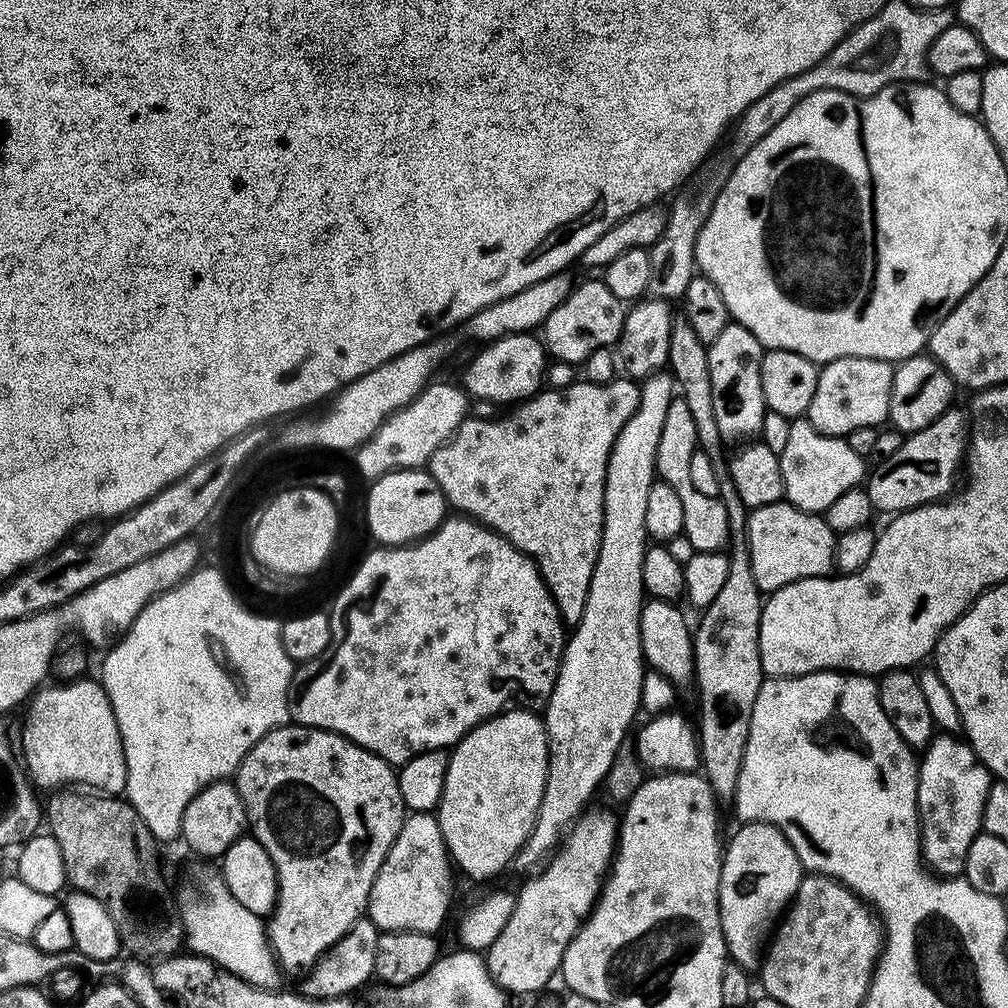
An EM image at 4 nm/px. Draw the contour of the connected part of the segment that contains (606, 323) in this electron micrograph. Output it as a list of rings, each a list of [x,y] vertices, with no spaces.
[[[603,279],[577,283],[569,296],[546,318],[542,326],[542,339],[553,361],[565,360],[568,364],[580,364],[588,360],[599,348],[608,348],[617,343],[622,334],[626,315],[625,301],[614,298]]]

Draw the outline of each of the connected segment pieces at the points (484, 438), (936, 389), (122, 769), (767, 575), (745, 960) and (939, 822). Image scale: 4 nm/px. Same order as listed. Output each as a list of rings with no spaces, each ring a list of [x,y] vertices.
[[[631,378],[619,379],[608,380],[605,384],[568,384],[549,392],[541,390],[517,403],[516,413],[505,420],[466,418],[430,461],[433,478],[457,513],[479,520],[536,561],[560,616],[568,626],[576,625],[582,618],[594,562],[598,558],[604,525],[608,455],[640,401],[640,384]]]
[[[921,354],[899,361],[892,374],[890,390],[888,420],[891,427],[901,434],[911,434],[930,426],[942,413],[953,407],[952,395],[956,391],[956,381],[950,378],[947,370],[931,354]]]
[[[90,679],[57,683],[53,686],[54,688],[41,687],[27,705],[28,717],[24,720],[20,740],[24,743],[25,754],[28,755],[28,768],[32,771],[32,776],[40,788],[56,790],[61,786],[87,786],[104,794],[120,794],[127,789],[128,767],[118,722],[110,706],[110,698],[106,694],[103,683],[96,681],[95,684]]]
[[[787,502],[751,509],[748,513],[748,549],[754,582],[761,593],[777,592],[790,582],[826,576],[836,562],[836,538],[823,515],[804,512]]]
[[[744,822],[739,825],[741,828],[732,836],[732,841],[727,841],[726,847],[723,849],[724,861],[720,867],[720,917],[722,918],[722,930],[726,938],[726,946],[728,947],[728,955],[730,960],[738,966],[747,970],[759,969],[762,963],[762,957],[766,951],[766,945],[770,940],[770,933],[777,927],[778,921],[783,917],[786,909],[791,905],[793,898],[802,879],[802,869],[800,867],[800,859],[798,854],[794,854],[794,846],[790,846],[790,842],[781,834],[772,824],[761,824],[759,822]]]
[[[936,734],[923,749],[918,760],[918,794],[916,809],[920,815],[920,846],[925,865],[941,878],[956,878],[963,873],[966,854],[970,854],[970,842],[979,836],[984,823],[982,810],[986,806],[986,794],[994,783],[988,767],[974,754],[967,739],[956,734]]]

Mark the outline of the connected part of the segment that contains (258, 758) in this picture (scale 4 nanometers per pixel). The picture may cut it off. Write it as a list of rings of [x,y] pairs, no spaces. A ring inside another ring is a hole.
[[[289,722],[280,728],[267,732],[260,741],[249,750],[246,758],[242,758],[240,769],[236,772],[234,783],[238,794],[244,803],[248,815],[248,828],[251,835],[270,854],[274,862],[274,870],[278,874],[278,898],[276,909],[266,924],[268,942],[272,945],[272,952],[276,955],[276,962],[285,973],[299,977],[307,973],[328,953],[329,948],[339,942],[344,935],[355,926],[357,920],[365,915],[370,890],[374,886],[374,878],[378,878],[378,870],[390,850],[394,846],[394,838],[398,838],[398,830],[402,830],[406,809],[402,790],[398,786],[398,772],[391,764],[387,764],[382,757],[374,755],[370,750],[350,742],[336,732],[327,732],[321,728],[305,728],[303,724]]]

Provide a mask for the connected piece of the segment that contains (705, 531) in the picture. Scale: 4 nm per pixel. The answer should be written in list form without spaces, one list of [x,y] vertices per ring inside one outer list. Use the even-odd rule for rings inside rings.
[[[673,398],[670,402],[670,410],[666,410],[666,422],[662,425],[662,436],[658,438],[658,454],[656,455],[656,475],[663,483],[670,485],[674,494],[682,501],[682,522],[684,523],[683,536],[690,538],[690,546],[694,546],[697,552],[719,552],[729,543],[732,527],[728,521],[726,506],[715,496],[702,494],[693,485],[690,478],[690,458],[698,450],[696,443],[696,427],[694,426],[694,414],[690,414],[690,406],[682,398]]]

